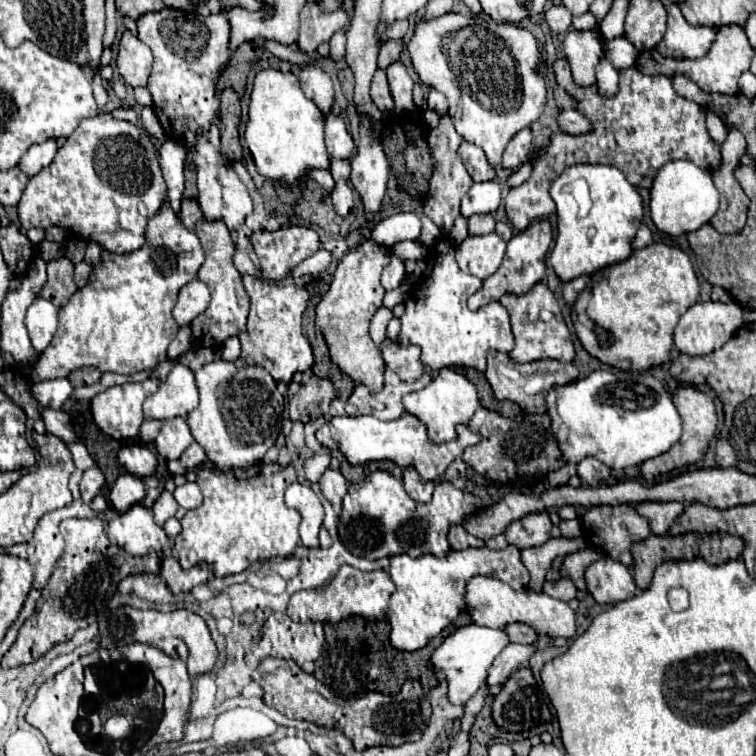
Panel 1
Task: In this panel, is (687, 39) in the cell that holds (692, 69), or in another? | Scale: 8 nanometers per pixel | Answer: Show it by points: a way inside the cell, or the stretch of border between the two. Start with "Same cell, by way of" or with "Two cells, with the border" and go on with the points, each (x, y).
Two cells, with the border (656, 49), (667, 58), (702, 58), (703, 56), (706, 56), (706, 53), (709, 52), (711, 46), (713, 45), (713, 42), (715, 41), (716, 29)

